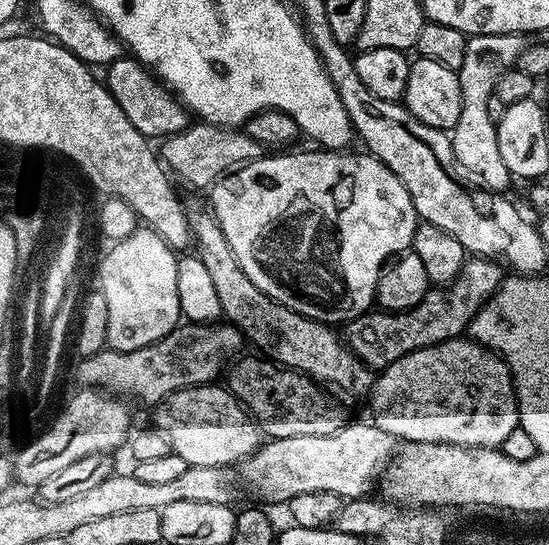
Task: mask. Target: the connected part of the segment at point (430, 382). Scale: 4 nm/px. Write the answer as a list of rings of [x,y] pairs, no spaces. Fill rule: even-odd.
[[[471,338],[414,350],[386,366],[370,389],[371,419],[400,442],[499,448],[520,423],[512,371],[497,353]]]

